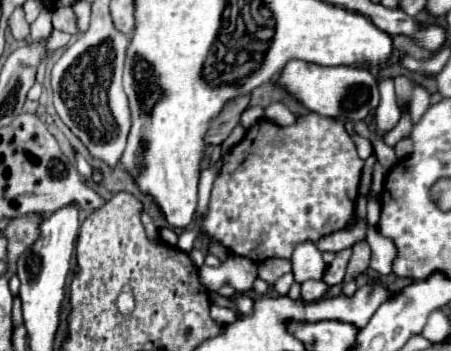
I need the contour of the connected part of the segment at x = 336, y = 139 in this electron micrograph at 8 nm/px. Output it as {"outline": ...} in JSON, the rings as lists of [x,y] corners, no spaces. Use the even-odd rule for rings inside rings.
{"outline":[[[308,113],[306,117],[300,117],[296,125],[292,127],[278,127],[274,123],[268,123],[266,119],[258,121],[254,127],[248,129],[248,133],[244,135],[244,139],[226,155],[224,159],[224,165],[222,165],[222,171],[218,175],[218,179],[214,181],[214,187],[212,187],[212,197],[210,197],[210,207],[208,207],[208,215],[204,219],[204,225],[200,231],[208,233],[210,237],[214,237],[220,245],[224,245],[230,253],[234,255],[242,255],[242,257],[248,257],[256,263],[264,261],[264,259],[270,259],[270,257],[284,257],[284,259],[290,259],[294,247],[302,241],[318,241],[322,239],[324,235],[330,235],[334,231],[340,231],[346,227],[346,223],[350,221],[350,217],[354,215],[354,209],[356,209],[356,195],[358,195],[358,183],[360,183],[360,175],[362,175],[362,167],[364,167],[364,161],[358,157],[356,153],[356,145],[354,141],[350,139],[350,135],[346,133],[344,125],[336,119],[330,119],[330,117],[322,117],[322,115],[316,115],[316,113]]]}

